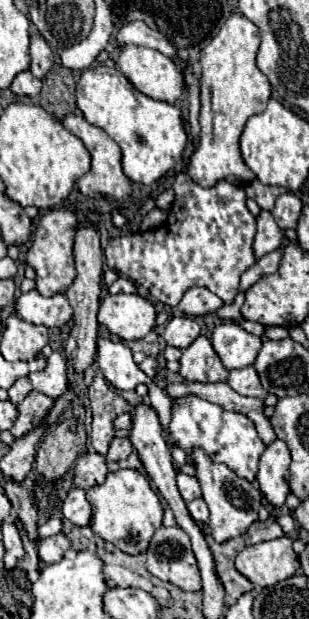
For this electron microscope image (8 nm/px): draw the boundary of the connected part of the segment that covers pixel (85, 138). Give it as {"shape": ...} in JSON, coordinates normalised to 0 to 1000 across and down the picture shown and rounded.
{"shape":[[[217,184],[210,191],[197,191],[197,200],[275,233],[288,249],[301,249],[301,281],[294,275],[269,281],[249,291],[249,304],[269,310],[269,315],[288,318],[340,317],[359,323],[405,323],[424,313],[424,297],[417,297],[417,288],[392,275],[392,239],[372,233],[372,226],[353,223],[327,207],[288,200],[262,184]]]}

